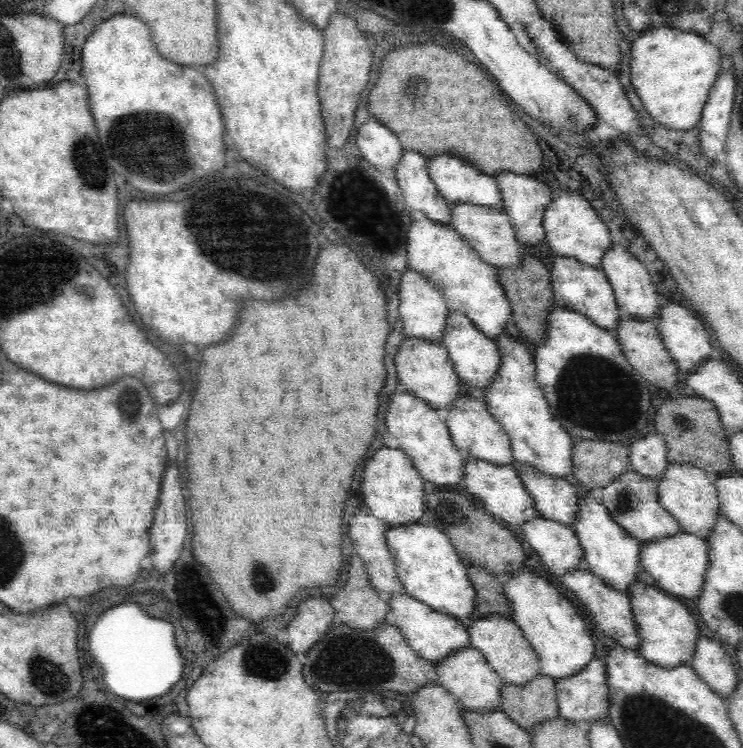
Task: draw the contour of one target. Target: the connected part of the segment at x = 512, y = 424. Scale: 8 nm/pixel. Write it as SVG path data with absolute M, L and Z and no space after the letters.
M506 330L498 333L493 341L500 362L490 384L480 392L487 410L509 438L514 461L528 463L540 471L565 478L571 472L574 439L552 416L544 392L536 383L532 355Z

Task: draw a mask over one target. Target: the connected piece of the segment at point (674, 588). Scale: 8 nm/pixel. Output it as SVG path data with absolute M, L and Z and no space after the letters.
M680 531L666 538L639 542L637 558L639 558L639 566L643 571L652 576L655 586L668 595L693 600L699 593L699 586L707 565L706 551L705 539Z

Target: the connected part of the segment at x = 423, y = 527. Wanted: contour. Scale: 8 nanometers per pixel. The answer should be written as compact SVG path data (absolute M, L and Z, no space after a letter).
M421 522L408 526L386 525L385 545L395 566L404 592L412 595L432 609L450 614L466 622L474 614L474 589L466 574L465 565L454 550L449 538L438 528Z

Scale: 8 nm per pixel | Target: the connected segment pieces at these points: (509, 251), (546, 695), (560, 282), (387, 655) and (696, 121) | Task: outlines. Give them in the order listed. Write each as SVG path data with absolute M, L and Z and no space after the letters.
M456 203L450 205L449 224L480 255L480 258L496 267L507 267L519 263L521 252L527 247L515 239L509 216L500 206Z
M544 673L534 675L525 683L504 683L499 686L500 709L514 722L531 732L531 728L544 719L558 717L554 678Z
M555 255L549 271L549 281L556 304L584 314L598 326L614 331L622 312L617 307L612 287L607 281L601 265L592 266L576 260L574 257L568 257L568 255Z
M390 617L370 629L332 624L318 642L298 654L302 674L312 690L322 692L379 692L390 690L410 694L424 683L436 683L434 662L422 658L407 643Z
M650 28L633 40L630 80L647 113L668 130L692 130L700 124L702 110L720 70L722 55L717 46L702 35L675 28Z

